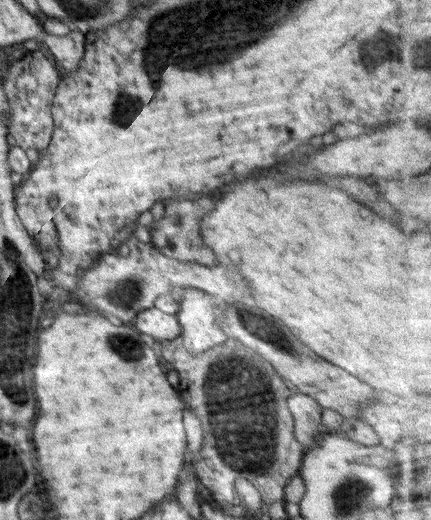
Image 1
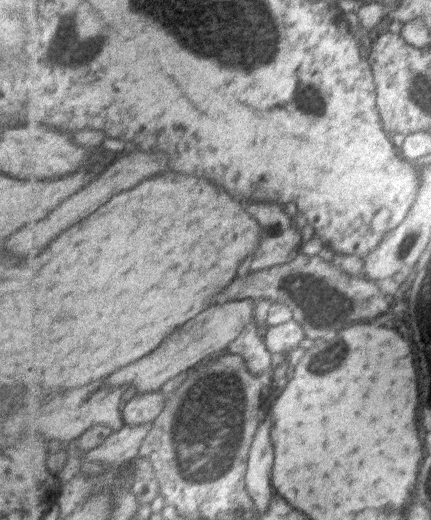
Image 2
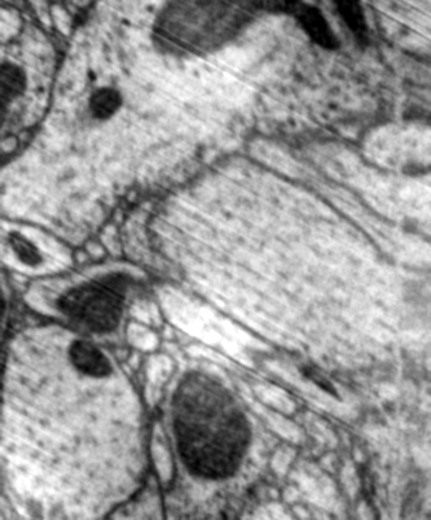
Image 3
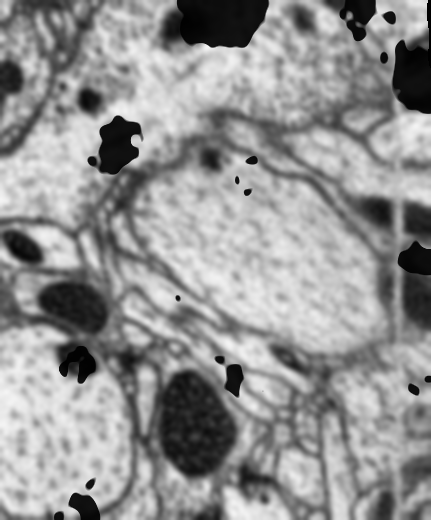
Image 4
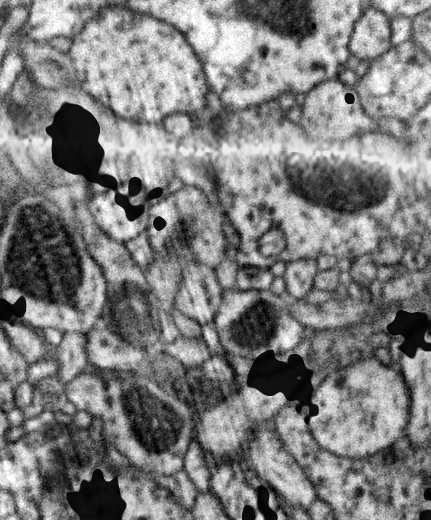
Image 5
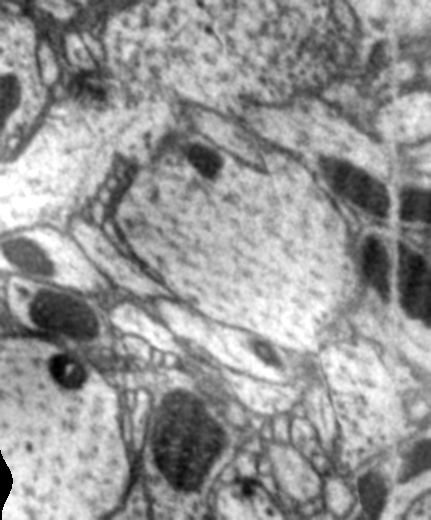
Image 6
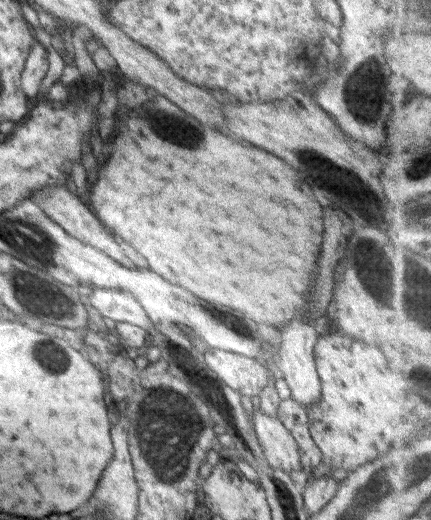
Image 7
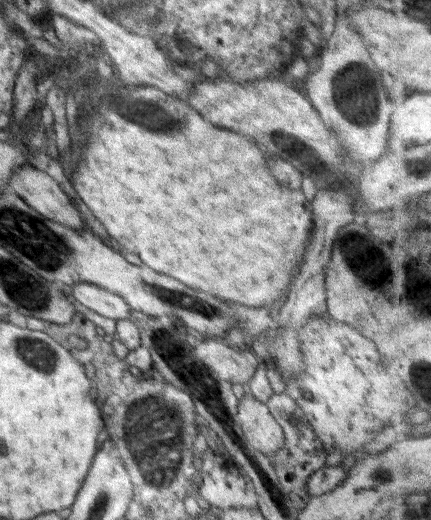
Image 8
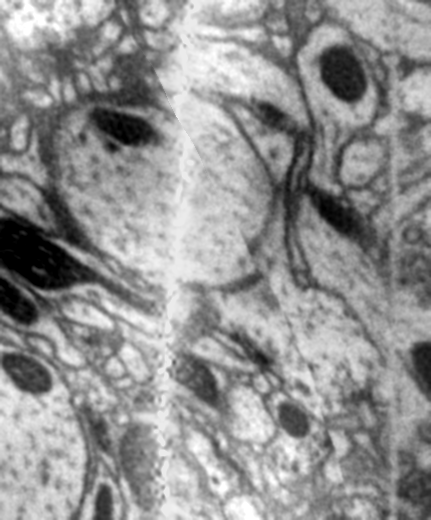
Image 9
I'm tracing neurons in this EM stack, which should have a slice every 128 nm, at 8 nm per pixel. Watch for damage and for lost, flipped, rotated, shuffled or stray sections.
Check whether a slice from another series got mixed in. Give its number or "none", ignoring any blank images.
5

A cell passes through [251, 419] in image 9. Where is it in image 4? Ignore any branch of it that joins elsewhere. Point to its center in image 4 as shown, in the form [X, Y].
[301, 475]

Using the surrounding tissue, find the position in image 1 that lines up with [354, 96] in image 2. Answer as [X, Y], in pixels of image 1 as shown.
[67, 108]

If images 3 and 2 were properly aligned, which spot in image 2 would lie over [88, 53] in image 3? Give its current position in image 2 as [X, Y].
[342, 53]

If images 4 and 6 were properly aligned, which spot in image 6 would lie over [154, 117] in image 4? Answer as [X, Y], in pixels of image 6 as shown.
[158, 130]

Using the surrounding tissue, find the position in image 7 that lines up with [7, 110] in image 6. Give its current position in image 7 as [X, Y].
[3, 97]

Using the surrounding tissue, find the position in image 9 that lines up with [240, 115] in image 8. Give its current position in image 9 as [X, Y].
[235, 93]

